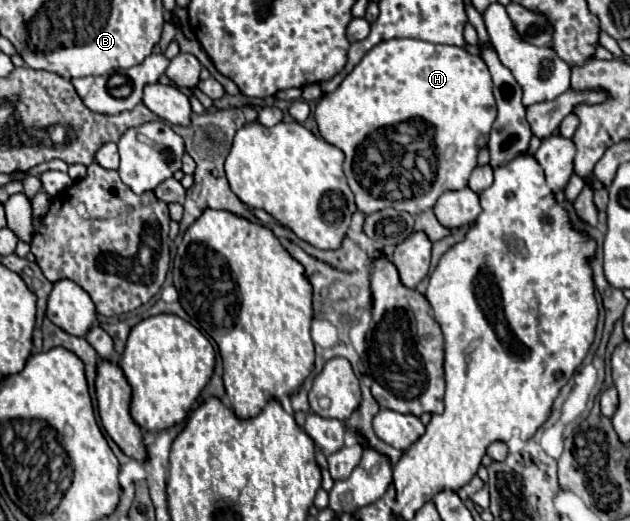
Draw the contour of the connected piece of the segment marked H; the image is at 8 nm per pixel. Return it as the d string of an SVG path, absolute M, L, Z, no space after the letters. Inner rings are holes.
M394 38L394 40L386 40L386 42L380 42L378 46L374 46L362 60L360 60L360 64L342 80L342 84L332 92L332 94L324 94L320 100L318 100L318 106L316 106L316 110L314 110L314 120L316 120L316 124L318 124L318 132L320 132L320 136L328 142L328 144L332 144L332 146L336 146L336 148L340 148L344 154L346 154L346 160L344 160L344 174L346 174L346 178L348 178L348 186L352 188L352 192L354 192L354 196L356 196L356 206L358 206L358 210L362 212L362 214L374 214L376 210L384 210L384 208L394 208L394 210L404 210L404 212L410 212L410 214L420 214L420 212L424 212L424 210L430 210L434 204L436 204L436 198L440 196L440 194L444 194L444 192L448 192L448 190L462 190L462 188L466 188L468 186L468 178L470 178L470 174L472 174L472 170L476 168L476 156L478 156L478 152L488 144L488 136L490 136L490 130L492 130L492 124L494 124L494 120L496 120L496 102L494 102L494 96L492 96L492 78L490 78L490 74L488 74L488 68L486 68L486 64L478 58L478 56L472 56L472 54L468 54L464 48L458 48L458 46L448 46L448 44L432 44L432 42L426 42L426 40L418 40L418 38ZM374 140L396 140L396 144L398 142L402 142L402 144L398 144L398 146L402 146L402 148L398 148L398 150L394 150L392 148L392 154L388 152L388 154L382 154L380 152L380 148L374 144ZM378 152L380 152L380 158L384 156L384 162L386 164L390 164L390 160L394 162L392 166L378 166ZM388 180L394 180L396 184L398 184L398 188L390 188L390 184L388 184Z

